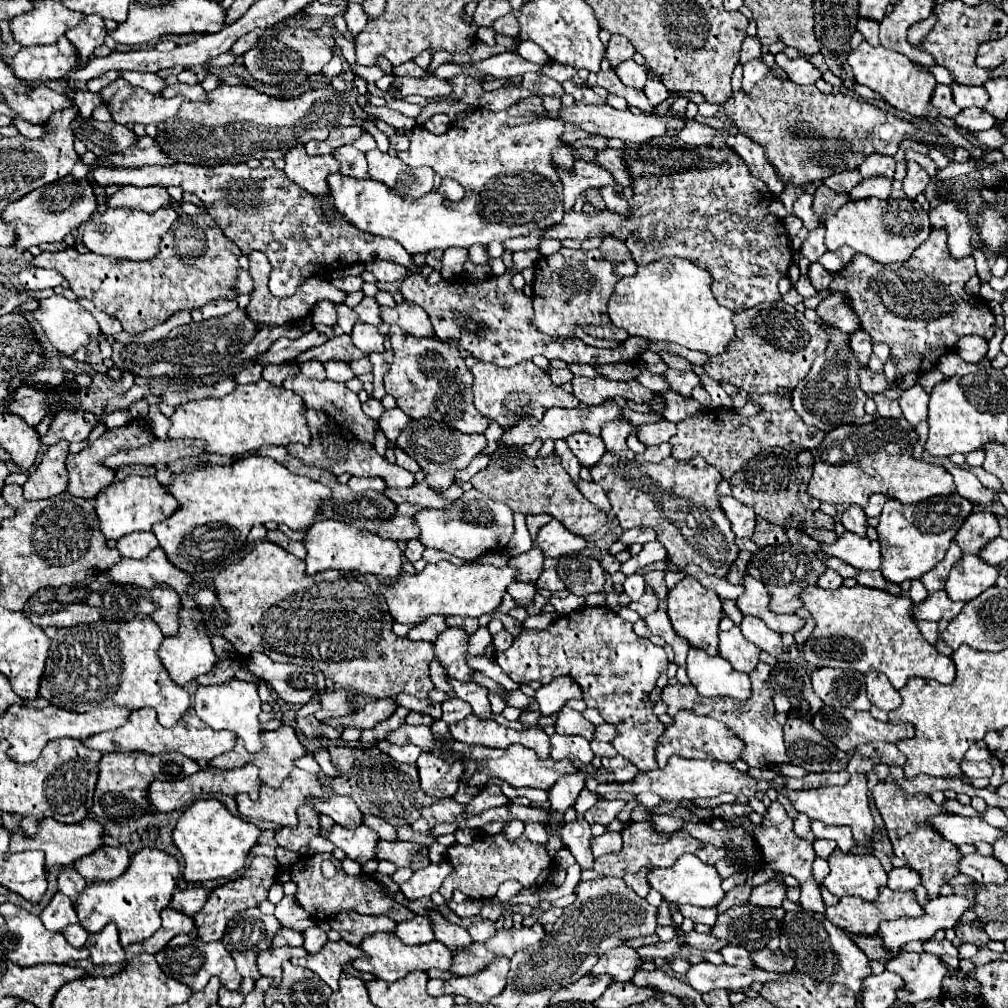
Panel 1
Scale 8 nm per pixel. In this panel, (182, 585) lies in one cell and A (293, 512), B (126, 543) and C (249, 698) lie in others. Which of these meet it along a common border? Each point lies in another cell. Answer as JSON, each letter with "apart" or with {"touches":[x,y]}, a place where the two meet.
{"A":{"touches":[173,564]},"B":{"touches":[142,557]},"C":"apart"}

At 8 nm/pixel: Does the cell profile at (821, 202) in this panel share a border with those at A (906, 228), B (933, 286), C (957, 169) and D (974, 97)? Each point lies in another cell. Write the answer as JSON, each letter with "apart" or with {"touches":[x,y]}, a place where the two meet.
{"A":{"touches":[837,210]},"B":"apart","C":"apart","D":"apart"}

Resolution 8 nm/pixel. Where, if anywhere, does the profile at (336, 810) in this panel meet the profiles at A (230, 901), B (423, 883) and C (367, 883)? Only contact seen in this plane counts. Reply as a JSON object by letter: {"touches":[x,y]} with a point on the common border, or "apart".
{"A":"apart","B":"apart","C":"apart"}

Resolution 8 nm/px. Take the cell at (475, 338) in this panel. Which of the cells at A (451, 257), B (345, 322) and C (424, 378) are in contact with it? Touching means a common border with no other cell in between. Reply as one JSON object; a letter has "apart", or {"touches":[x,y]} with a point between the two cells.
{"A":{"touches":[452,279]},"B":"apart","C":{"touches":[439,339]}}

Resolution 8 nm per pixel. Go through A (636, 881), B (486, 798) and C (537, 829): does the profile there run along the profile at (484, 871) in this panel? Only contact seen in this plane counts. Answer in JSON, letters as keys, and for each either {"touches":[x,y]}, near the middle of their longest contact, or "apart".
{"A":"apart","B":"apart","C":{"touches":[532,841]}}

